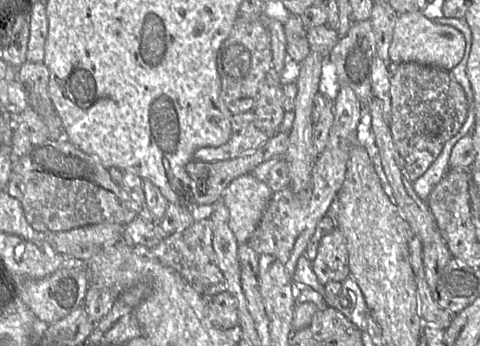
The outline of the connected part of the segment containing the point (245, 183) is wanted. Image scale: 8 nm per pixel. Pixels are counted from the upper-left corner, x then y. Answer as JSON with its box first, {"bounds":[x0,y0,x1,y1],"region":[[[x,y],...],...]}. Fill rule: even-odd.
{"bounds":[220,173,273,243],"region":[[[251,173],[233,179],[224,189],[220,199],[228,210],[228,223],[238,243],[247,242],[273,193]]]}

